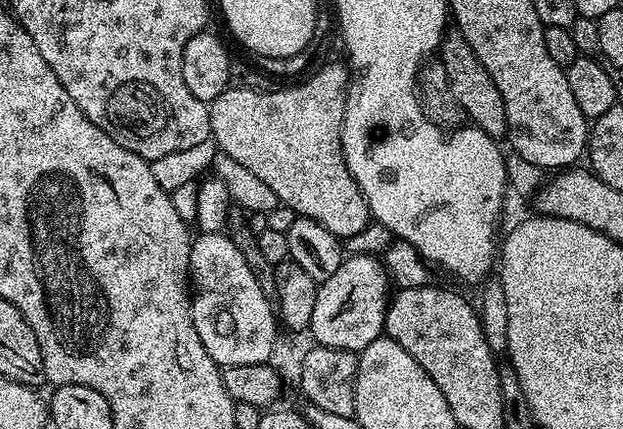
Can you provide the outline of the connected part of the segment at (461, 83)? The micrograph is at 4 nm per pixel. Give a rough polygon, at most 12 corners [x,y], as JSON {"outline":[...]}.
{"outline":[[459,30],[445,31],[438,60],[447,91],[473,125],[507,137],[494,80]]}

